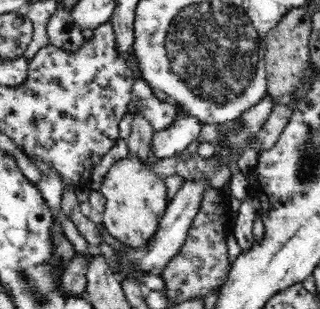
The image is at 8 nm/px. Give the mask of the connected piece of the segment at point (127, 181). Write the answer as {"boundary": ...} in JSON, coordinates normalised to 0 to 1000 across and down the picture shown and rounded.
{"boundary":[[[397,508],[341,540],[309,615],[328,634],[331,657],[309,706],[334,754],[378,780],[397,806],[447,799],[484,761],[525,670],[516,583],[447,524]]]}

